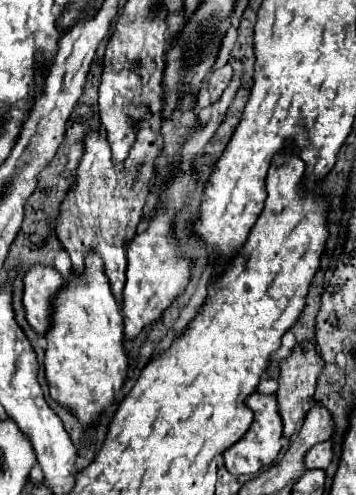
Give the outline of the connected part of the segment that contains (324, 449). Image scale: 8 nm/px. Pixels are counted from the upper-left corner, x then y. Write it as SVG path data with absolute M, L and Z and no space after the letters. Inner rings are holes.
M325 440L325 442L319 442L315 444L307 456L305 456L305 466L311 470L311 468L327 468L333 460L333 440Z

